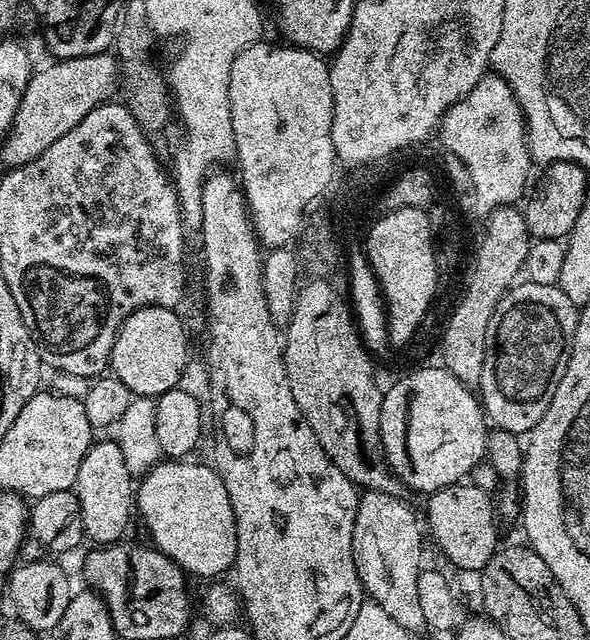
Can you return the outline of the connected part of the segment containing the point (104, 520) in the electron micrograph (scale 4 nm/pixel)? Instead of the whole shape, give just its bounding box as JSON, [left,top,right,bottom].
[75,440,135,547]

